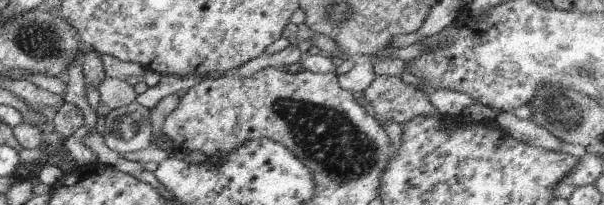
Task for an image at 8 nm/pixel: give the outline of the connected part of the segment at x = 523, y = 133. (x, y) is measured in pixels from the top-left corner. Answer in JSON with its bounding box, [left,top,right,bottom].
[496,112,562,152]

